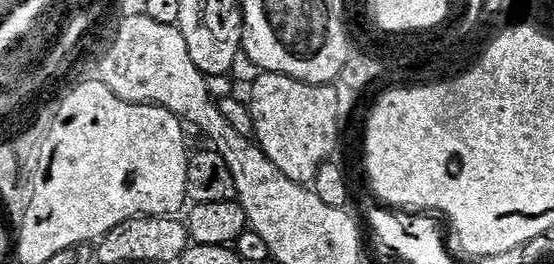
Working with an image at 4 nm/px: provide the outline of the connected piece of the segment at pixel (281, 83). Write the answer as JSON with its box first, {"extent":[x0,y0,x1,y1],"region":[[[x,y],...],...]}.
{"extent":[249,72,342,185],"region":[[[262,72],[254,84],[254,101],[249,101],[250,113],[254,116],[256,143],[273,162],[281,174],[286,174],[292,182],[309,185],[317,178],[322,164],[338,148],[342,136],[342,100],[338,97],[337,87],[324,84],[306,84],[279,72]]]}

